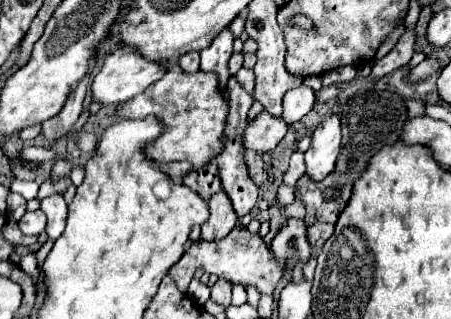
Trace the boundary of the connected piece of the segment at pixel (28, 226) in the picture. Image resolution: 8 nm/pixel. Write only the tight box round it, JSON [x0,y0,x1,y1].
[18,210,46,236]

